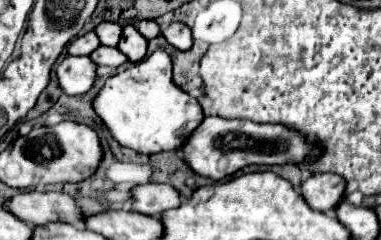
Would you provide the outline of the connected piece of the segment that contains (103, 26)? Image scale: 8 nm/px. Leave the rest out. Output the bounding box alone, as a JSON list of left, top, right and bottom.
[95,22,121,46]

